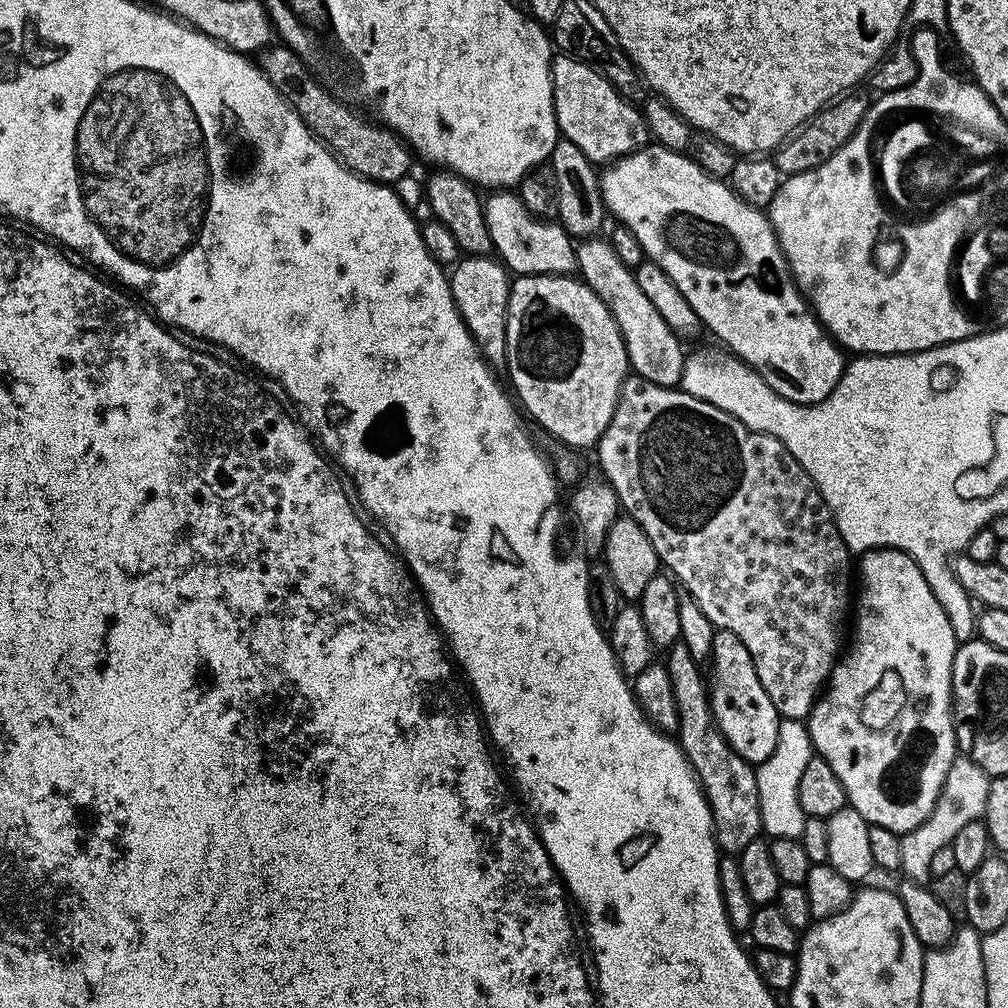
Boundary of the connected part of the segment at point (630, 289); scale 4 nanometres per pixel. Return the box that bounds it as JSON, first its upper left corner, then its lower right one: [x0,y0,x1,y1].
[576,238,685,386]

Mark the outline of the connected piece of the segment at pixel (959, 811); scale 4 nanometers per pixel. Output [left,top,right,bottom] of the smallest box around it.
[899,758,989,883]

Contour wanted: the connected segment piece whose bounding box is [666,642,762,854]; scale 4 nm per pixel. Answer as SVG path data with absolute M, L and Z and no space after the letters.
M683 642L677 643L667 653L666 667L672 676L676 709L680 715L678 743L684 751L688 765L695 772L704 797L712 811L712 822L716 830L716 843L721 853L739 854L750 846L762 832L760 826L760 803L758 802L758 778L756 768L734 751L726 742L712 717L710 692L706 680L700 677L701 665L688 652Z

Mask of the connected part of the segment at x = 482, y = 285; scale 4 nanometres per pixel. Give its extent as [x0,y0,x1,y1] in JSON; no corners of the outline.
[450,254,512,365]

